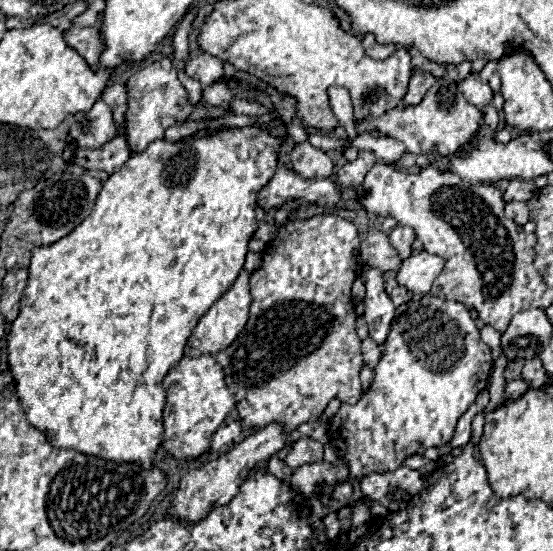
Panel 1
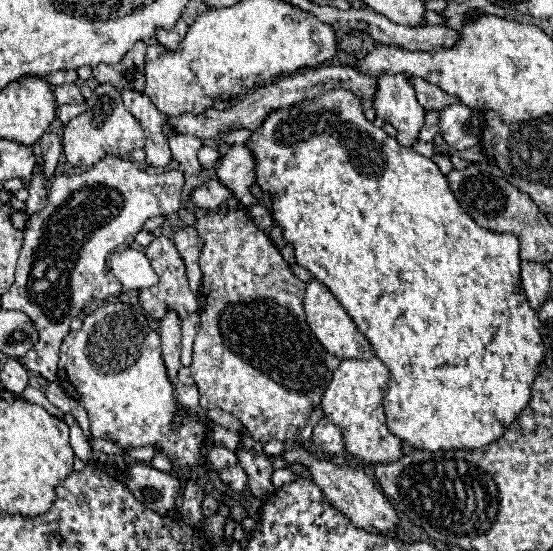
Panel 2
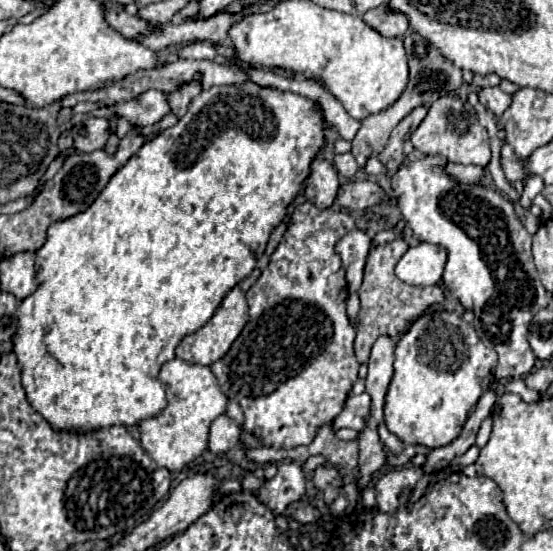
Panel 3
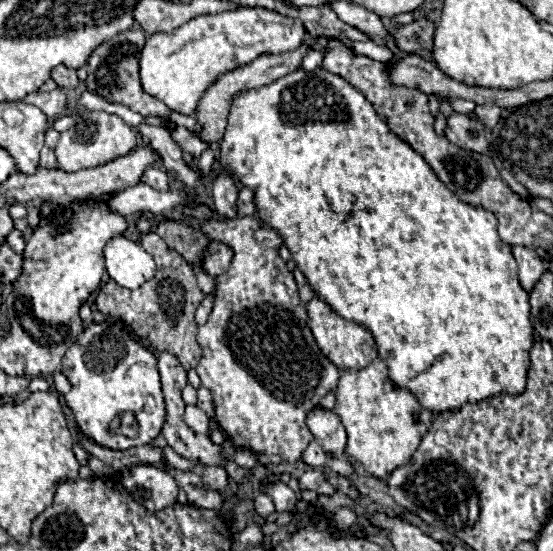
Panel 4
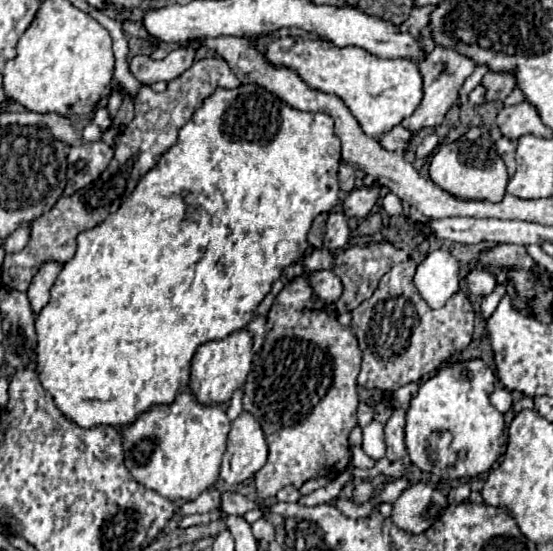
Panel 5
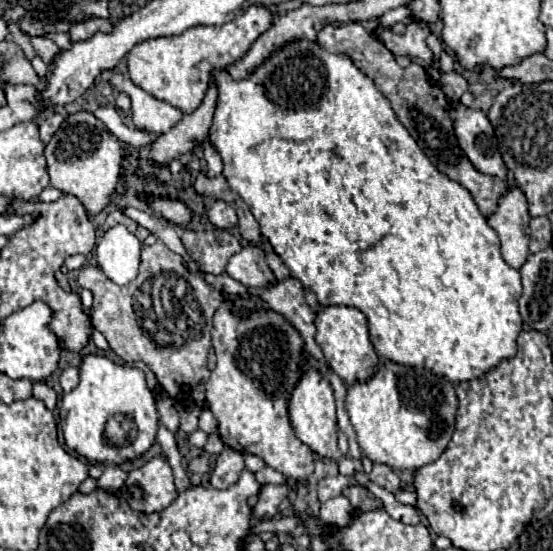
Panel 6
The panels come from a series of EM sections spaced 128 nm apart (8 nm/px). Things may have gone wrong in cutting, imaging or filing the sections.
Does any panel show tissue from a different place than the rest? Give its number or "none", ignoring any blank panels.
none

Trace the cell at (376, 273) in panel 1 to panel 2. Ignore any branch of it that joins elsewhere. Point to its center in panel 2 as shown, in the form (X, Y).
(171, 325)

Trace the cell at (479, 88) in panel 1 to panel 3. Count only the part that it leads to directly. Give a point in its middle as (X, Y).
(492, 99)

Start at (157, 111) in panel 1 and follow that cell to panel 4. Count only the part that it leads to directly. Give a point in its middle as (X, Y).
(463, 106)

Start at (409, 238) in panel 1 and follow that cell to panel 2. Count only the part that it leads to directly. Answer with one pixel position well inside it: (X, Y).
(172, 292)

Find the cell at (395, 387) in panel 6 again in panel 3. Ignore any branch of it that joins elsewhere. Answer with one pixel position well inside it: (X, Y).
(178, 436)

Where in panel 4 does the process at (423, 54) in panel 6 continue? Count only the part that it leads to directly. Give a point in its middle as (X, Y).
(357, 17)

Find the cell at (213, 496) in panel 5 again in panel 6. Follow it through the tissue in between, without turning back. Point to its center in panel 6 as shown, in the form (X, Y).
(383, 476)

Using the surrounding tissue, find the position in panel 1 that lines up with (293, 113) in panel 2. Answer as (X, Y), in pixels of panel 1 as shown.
(259, 113)

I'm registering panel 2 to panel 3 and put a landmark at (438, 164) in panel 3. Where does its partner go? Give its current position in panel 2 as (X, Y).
(114, 164)

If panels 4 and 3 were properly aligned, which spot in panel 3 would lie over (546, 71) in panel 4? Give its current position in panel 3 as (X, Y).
(6, 71)

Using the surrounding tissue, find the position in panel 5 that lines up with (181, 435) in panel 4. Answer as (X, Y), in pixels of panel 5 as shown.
(385, 458)

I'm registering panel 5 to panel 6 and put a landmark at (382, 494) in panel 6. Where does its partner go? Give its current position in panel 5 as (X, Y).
(186, 523)

